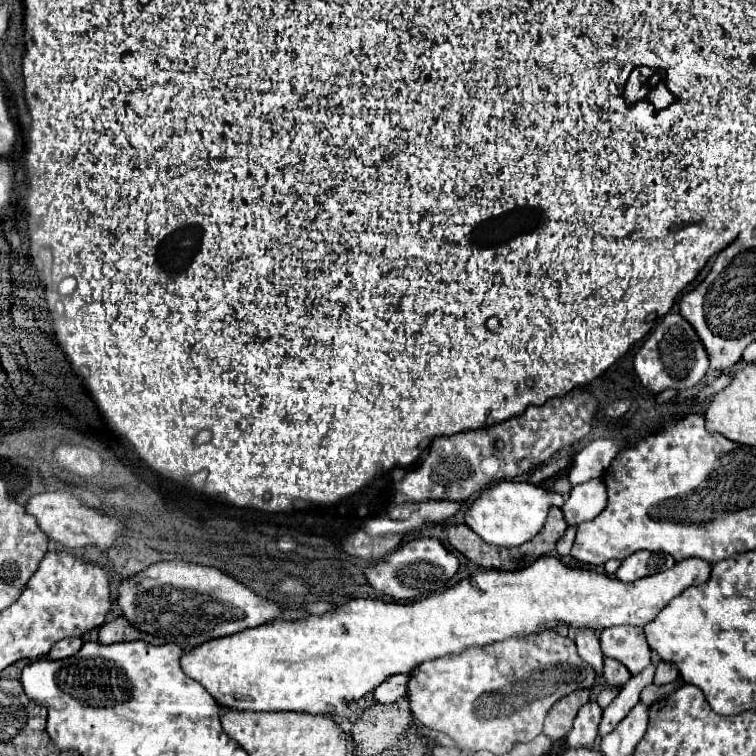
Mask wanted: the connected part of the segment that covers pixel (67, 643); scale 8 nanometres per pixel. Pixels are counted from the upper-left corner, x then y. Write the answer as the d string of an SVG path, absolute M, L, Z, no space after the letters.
M63 638L57 644L53 644L53 648L49 650L49 658L51 660L61 660L61 658L69 658L73 656L77 650L81 650L83 640L81 638Z

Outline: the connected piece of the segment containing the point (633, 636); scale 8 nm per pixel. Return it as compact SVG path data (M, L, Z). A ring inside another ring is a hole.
M613 626L601 632L601 650L607 658L619 660L631 674L639 674L651 664L651 650L645 634L637 626Z

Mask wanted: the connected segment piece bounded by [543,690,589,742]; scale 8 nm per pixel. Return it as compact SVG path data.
M577 690L571 696L556 702L545 719L544 734L553 742L565 740L571 730L571 724L579 712L579 708L589 702L589 690Z

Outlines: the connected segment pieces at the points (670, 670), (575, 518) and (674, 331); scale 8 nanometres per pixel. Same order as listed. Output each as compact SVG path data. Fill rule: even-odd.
M659 662L657 664L657 672L655 672L655 678L653 678L653 684L669 684L675 678L679 678L679 672L677 672L677 668L673 664L667 664L667 662Z
M601 478L579 484L571 490L563 504L563 516L569 526L579 526L581 522L593 520L607 506L607 486Z
M665 314L665 318L647 336L645 344L635 356L635 372L641 378L641 384L649 388L653 394L661 394L667 388L691 388L705 376L707 370L709 358L705 354L705 348L691 324L681 314Z

